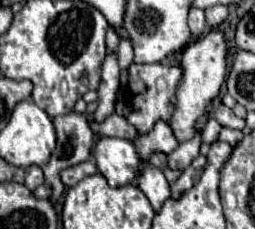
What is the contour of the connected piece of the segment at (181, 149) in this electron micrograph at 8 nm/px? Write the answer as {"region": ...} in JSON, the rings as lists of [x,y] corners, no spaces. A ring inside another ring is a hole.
{"region":[[[202,134],[192,136],[190,140],[182,142],[172,154],[168,154],[168,166],[184,170],[200,154],[200,146],[202,146]]]}

